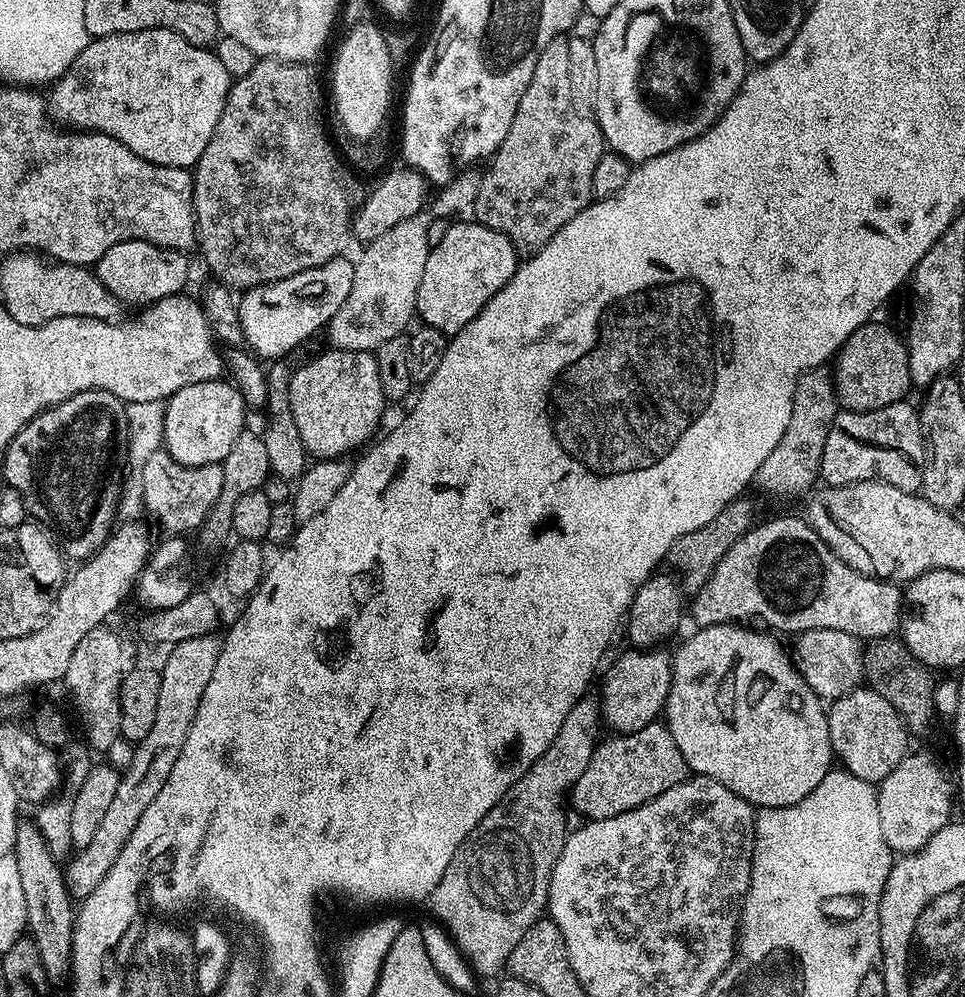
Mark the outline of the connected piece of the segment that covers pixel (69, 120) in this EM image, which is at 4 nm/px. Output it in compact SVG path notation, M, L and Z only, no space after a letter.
M174 30L119 32L89 39L82 54L51 85L52 97L47 97L46 108L57 120L55 123L65 129L100 132L122 142L122 146L146 162L191 169L202 158L202 150L206 150L206 142L210 142L210 134L214 134L214 126L222 118L233 83L215 51L186 42Z

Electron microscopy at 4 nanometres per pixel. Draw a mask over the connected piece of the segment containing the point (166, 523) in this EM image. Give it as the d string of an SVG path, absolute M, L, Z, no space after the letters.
M159 450L143 457L144 469L140 472L140 492L144 495L144 504L156 515L156 520L165 528L168 534L184 534L180 532L195 533L210 510L218 502L222 494L223 467L220 464L207 464L206 466L186 466L178 463L167 450Z

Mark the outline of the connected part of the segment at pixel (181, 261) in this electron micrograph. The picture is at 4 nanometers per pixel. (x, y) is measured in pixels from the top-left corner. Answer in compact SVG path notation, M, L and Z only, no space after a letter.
M127 240L110 246L110 250L106 250L106 254L96 261L94 271L104 283L104 289L114 294L121 305L151 306L167 296L179 296L187 289L184 287L190 282L188 258L174 248L159 248L145 240Z

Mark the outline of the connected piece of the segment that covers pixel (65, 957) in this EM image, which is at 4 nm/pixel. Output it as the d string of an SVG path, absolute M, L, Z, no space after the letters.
M21 819L16 825L11 855L18 862L18 875L22 882L22 895L26 897L26 925L30 937L41 955L43 975L52 980L69 979L72 970L72 930L74 927L74 901L64 884L64 868L46 846L46 838L31 819Z

